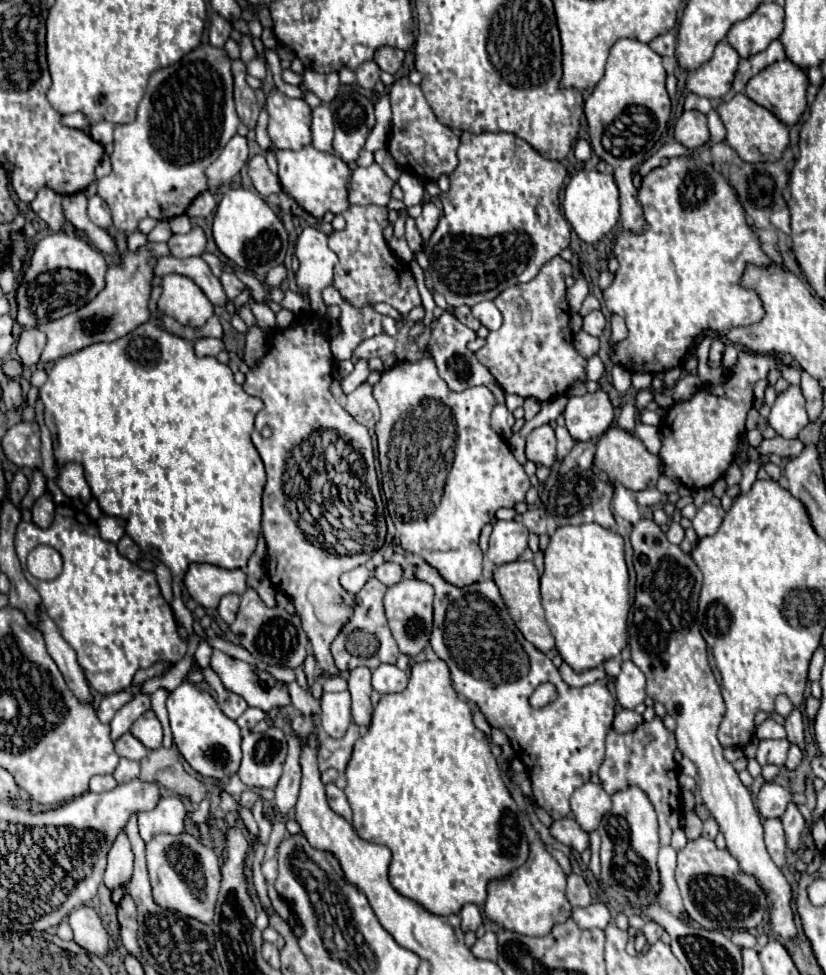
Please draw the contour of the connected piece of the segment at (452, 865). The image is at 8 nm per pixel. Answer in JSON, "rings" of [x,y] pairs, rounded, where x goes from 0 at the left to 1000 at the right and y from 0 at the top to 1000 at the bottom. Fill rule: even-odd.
{"rings":[[[516,677],[516,679],[504,679],[496,685],[496,697],[489,710],[484,712],[467,712],[460,716],[450,730],[450,741],[446,747],[446,753],[431,759],[426,777],[419,786],[419,818],[426,827],[426,849],[438,862],[453,864],[470,868],[475,874],[475,884],[472,884],[472,907],[484,915],[489,921],[504,923],[504,927],[518,931],[518,935],[528,937],[554,937],[562,927],[576,927],[584,929],[588,919],[591,919],[591,907],[593,903],[608,903],[610,898],[617,898],[625,890],[634,888],[634,882],[639,882],[639,864],[634,859],[634,845],[627,841],[627,827],[620,821],[617,812],[613,810],[603,782],[593,771],[593,765],[586,757],[586,753],[574,745],[569,726],[562,718],[554,716],[554,712],[547,706],[545,699],[545,687],[540,679],[535,677]]]}

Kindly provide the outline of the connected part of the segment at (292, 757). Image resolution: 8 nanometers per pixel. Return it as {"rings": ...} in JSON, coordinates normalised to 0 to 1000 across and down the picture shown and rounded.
{"rings":[[[354,753],[349,757],[349,777],[344,782],[344,792],[334,806],[334,831],[339,835],[346,835],[358,825],[366,800],[363,773],[366,773],[366,761],[358,753]]]}

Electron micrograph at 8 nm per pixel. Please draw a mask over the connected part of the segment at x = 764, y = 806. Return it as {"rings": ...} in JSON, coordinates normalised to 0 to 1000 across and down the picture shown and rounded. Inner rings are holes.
{"rings":[[[927,802],[918,812],[915,827],[918,827],[923,839],[944,839],[952,831],[952,825],[956,822],[964,825],[973,825],[976,817],[973,814],[956,814],[947,806]]]}

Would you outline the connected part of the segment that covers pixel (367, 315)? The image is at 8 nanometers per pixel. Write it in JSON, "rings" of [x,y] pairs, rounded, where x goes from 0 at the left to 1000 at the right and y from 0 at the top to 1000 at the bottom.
{"rings":[[[400,292],[390,298],[392,311],[412,314],[412,343],[400,351],[402,363],[407,369],[421,369],[426,365],[431,353],[459,343],[479,345],[479,328],[472,324],[462,324],[450,314],[441,316],[426,316],[421,310],[416,310],[412,301]]]}

